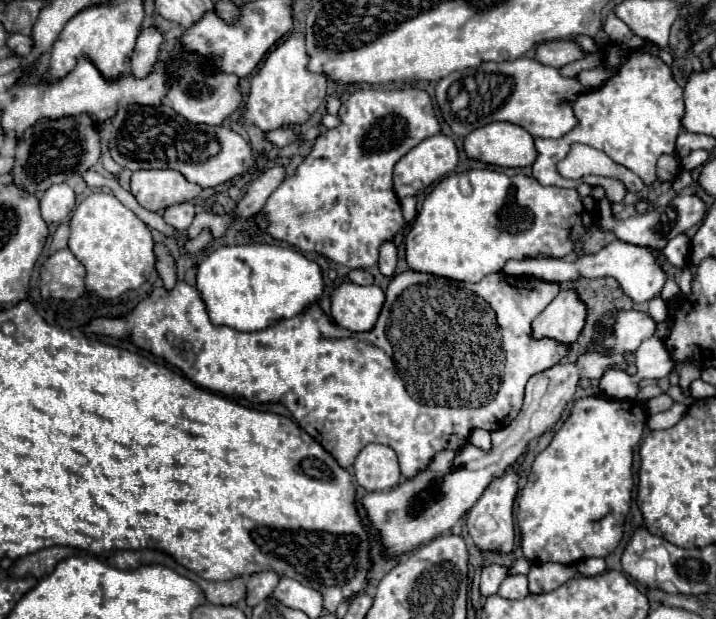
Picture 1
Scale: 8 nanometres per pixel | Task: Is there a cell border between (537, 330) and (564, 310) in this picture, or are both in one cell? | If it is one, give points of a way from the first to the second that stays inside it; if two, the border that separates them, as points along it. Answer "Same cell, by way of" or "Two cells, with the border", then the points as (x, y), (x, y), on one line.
Same cell, by way of (550, 319)

